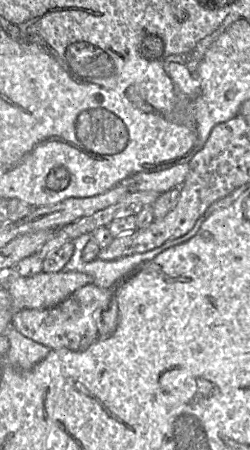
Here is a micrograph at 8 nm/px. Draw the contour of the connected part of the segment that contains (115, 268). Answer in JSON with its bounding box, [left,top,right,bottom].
[62,233,169,289]

